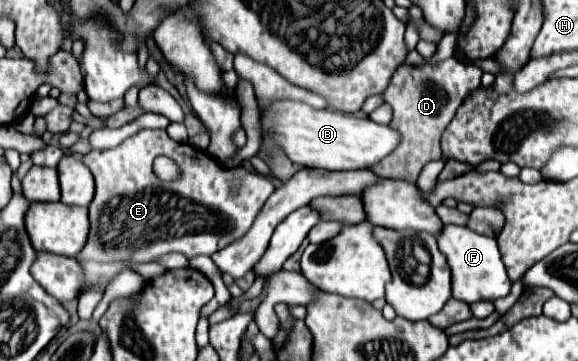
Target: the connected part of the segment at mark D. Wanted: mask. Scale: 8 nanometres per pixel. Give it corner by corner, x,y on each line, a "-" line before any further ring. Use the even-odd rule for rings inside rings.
456,57
438,61
434,65
400,65
400,69
396,69
392,75
388,89
382,93
382,99
394,109
390,125
402,133
404,141
398,145
398,149
394,149
394,153
384,157
380,165
374,165
372,171
380,173
380,177
416,181
418,173
428,161
442,157
440,135
454,119
464,99
480,87
480,77
482,71
476,65
460,63

